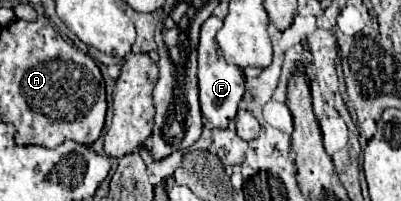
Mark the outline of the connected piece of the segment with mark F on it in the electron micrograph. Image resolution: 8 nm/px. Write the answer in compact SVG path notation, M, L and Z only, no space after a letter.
M210 16L200 28L200 46L198 46L198 86L200 86L200 108L204 118L210 120L216 128L226 128L238 110L238 102L244 94L244 74L238 66L230 66L216 42L216 32L222 28L222 20Z

